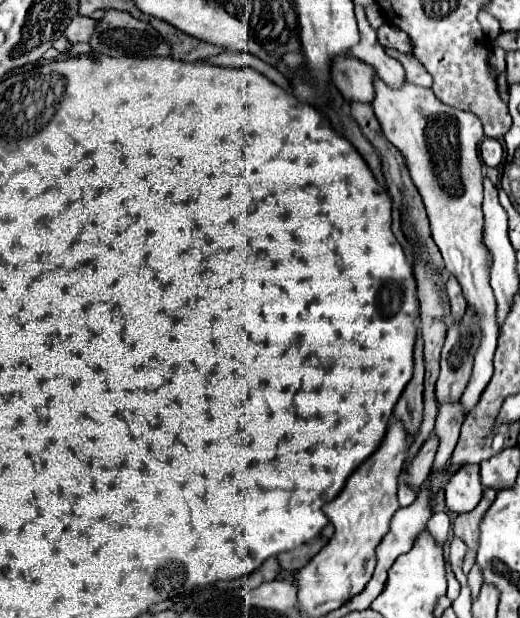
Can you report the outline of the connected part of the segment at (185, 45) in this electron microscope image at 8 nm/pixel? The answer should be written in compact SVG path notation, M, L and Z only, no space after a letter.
M154 18L154 28L162 34L162 38L172 46L172 56L182 62L196 62L210 56L216 56L222 52L222 48L214 44L206 44L202 40L194 40L192 36L186 36L182 30L174 28L172 24L166 24L164 20Z

